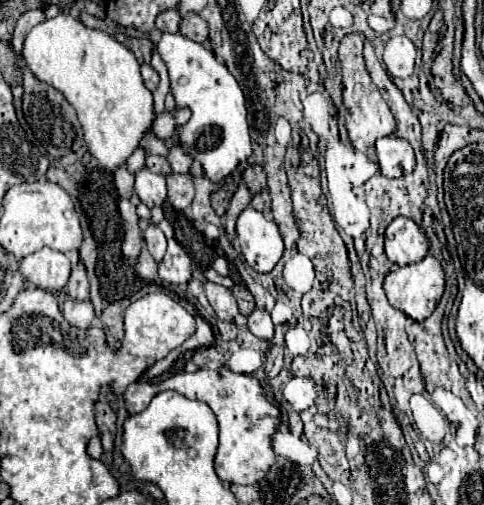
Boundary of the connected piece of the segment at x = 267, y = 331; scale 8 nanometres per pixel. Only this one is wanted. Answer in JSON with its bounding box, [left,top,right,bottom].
[249,308,273,338]

